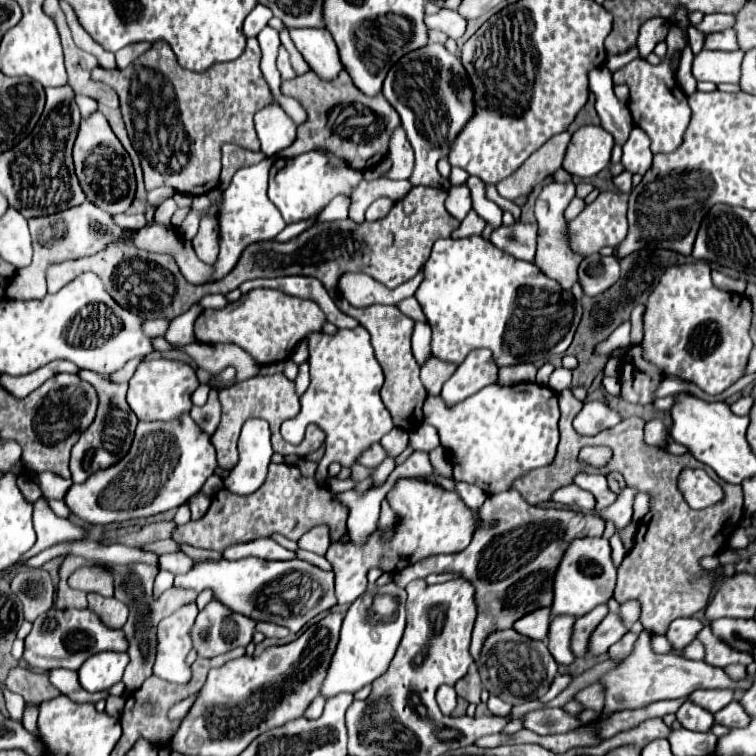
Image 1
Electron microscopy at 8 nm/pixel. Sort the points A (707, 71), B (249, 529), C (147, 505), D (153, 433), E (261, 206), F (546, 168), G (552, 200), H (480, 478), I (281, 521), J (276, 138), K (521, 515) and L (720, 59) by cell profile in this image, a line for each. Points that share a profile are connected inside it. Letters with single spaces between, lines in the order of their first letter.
A L
B I
C D
E
F
G
H
J
K

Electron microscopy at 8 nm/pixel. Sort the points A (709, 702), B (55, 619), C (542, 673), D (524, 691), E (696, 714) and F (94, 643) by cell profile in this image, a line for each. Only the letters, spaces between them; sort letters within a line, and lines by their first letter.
A
B F
C D
E

